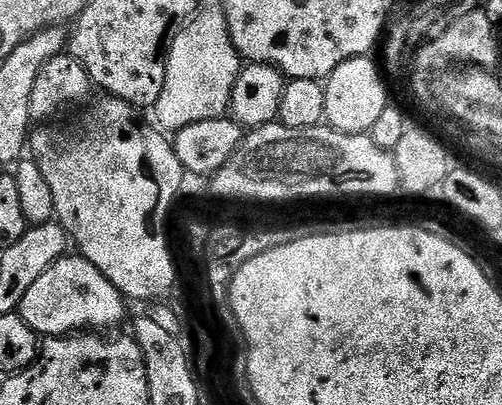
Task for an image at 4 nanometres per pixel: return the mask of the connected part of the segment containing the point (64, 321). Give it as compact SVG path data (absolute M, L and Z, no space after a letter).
M68 253L53 264L41 277L37 277L29 293L21 301L17 314L29 324L40 337L62 337L72 333L103 333L106 327L115 327L123 319L125 296L119 292L88 259L78 253Z

